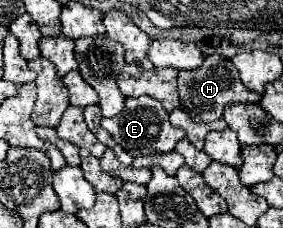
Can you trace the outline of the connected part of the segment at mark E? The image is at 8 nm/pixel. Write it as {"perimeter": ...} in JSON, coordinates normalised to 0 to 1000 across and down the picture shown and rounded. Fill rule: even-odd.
{"perimeter":[[[452,425],[438,478],[410,513],[360,522],[353,539],[367,566],[389,575],[396,610],[438,662],[452,662],[466,689],[495,689],[495,680],[523,680],[523,671],[615,662],[622,627],[657,601],[657,583],[643,566],[622,566],[601,548],[594,496],[580,487],[572,452],[537,434],[537,425]]]}

